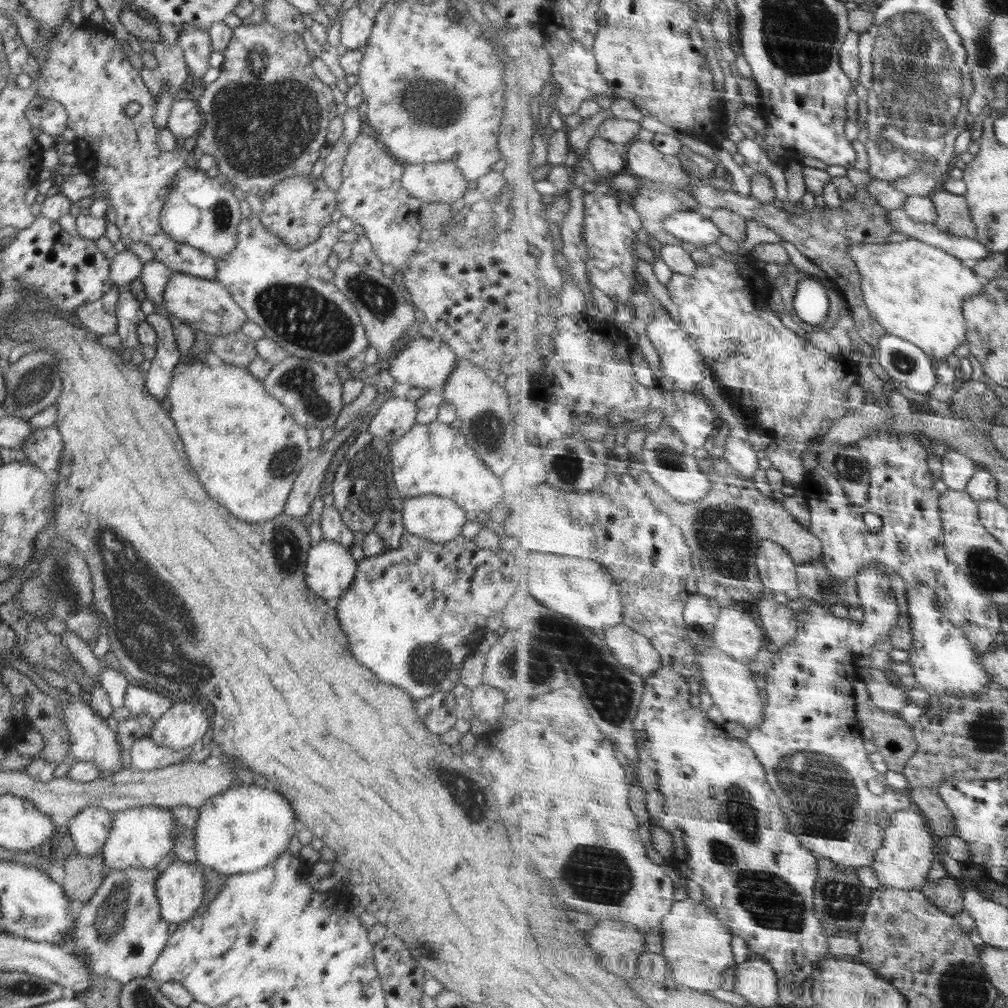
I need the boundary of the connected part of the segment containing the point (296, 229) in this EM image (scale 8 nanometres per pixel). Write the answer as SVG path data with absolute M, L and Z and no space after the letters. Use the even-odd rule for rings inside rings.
M312 173L308 176L291 176L277 182L271 193L262 195L262 214L260 223L270 232L279 236L294 250L306 248L318 238L320 231L331 222L332 213L337 207L335 192L329 189L323 178Z

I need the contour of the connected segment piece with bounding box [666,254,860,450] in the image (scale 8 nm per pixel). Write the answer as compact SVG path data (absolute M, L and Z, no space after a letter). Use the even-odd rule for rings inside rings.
M751 254L743 255L742 259L711 256L711 263L699 265L694 274L673 273L666 286L679 308L682 325L698 344L717 381L729 389L731 401L743 403L748 423L757 422L775 432L777 439L805 450L812 438L824 438L837 420L852 411L848 394L859 382L859 362L850 362L848 356L834 356L814 344L809 346L808 341L788 328L772 310L770 280L763 274L762 263Z

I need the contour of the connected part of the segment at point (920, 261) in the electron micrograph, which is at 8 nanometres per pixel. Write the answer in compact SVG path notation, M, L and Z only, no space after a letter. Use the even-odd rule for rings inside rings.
M908 239L899 243L852 246L851 255L863 271L863 295L872 316L890 334L920 345L933 359L946 359L968 343L964 304L972 295L980 295L990 281L975 269L964 266L962 259L947 249L922 240Z

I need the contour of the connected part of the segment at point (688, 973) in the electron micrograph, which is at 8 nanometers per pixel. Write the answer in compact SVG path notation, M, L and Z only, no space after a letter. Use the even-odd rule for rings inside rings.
M678 900L662 924L663 955L668 960L669 976L703 993L722 988L724 970L737 964L732 950L734 936L731 928L706 903Z

